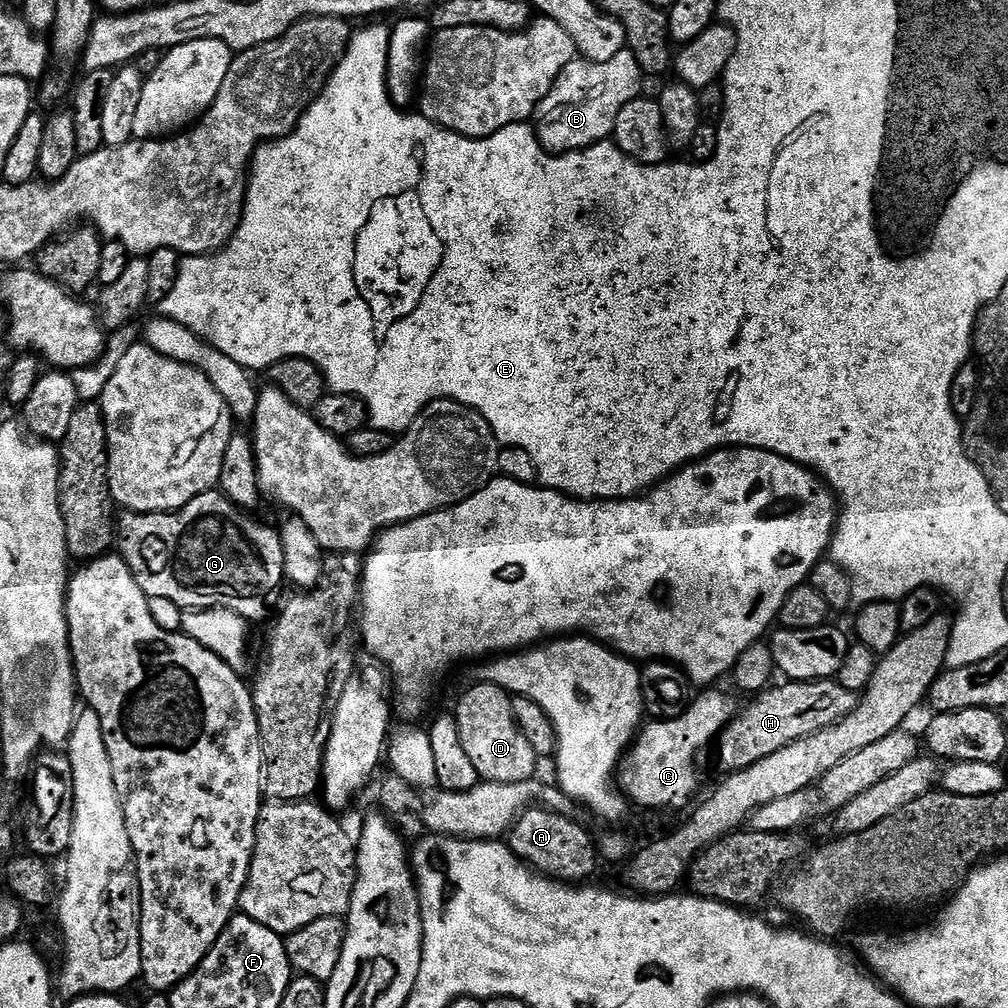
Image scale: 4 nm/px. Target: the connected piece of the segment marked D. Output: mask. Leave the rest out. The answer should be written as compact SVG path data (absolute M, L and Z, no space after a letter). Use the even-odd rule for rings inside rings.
M476 682L473 688L461 694L454 715L458 734L462 734L462 747L470 762L474 762L474 770L478 770L481 781L526 782L537 775L536 751L526 740L526 734L522 734L514 718L512 696L502 686Z

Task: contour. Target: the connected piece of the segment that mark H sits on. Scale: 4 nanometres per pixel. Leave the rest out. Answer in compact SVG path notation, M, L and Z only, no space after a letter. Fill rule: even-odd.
M839 679L794 680L783 683L780 685L777 683L759 693L753 699L756 701L745 712L743 709L720 733L715 748L717 747L716 756L720 759L721 766L725 768L723 770L725 773L741 772L744 768L754 766L754 762L762 762L762 758L774 754L774 750L782 750L782 746L790 746L790 742L798 742L798 738L818 734L818 730L826 730L826 726L839 724L842 718L846 718L856 708L857 693L846 690L846 686L842 686Z

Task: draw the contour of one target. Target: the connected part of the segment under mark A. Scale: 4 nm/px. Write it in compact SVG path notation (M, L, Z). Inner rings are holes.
M533 806L516 820L516 825L506 837L506 843L519 860L540 875L551 876L553 880L561 882L584 882L596 868L598 844L578 821L562 812Z

